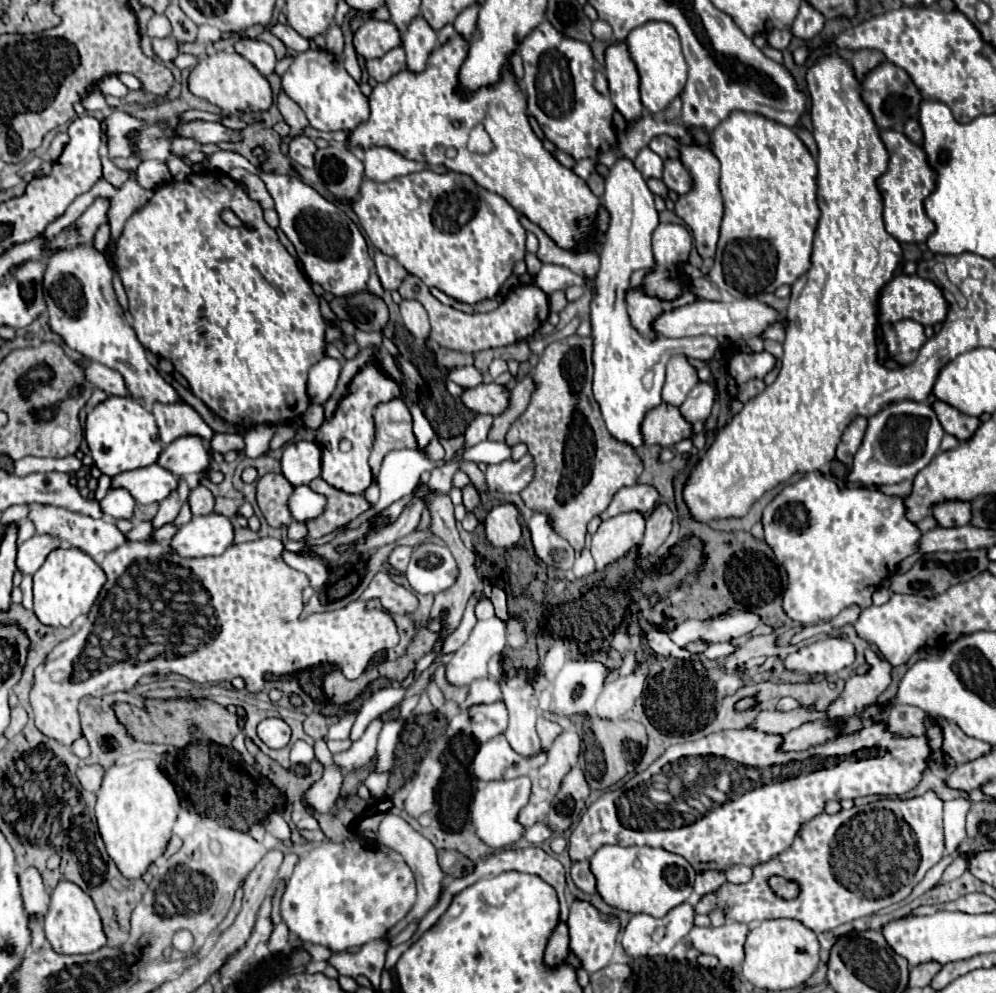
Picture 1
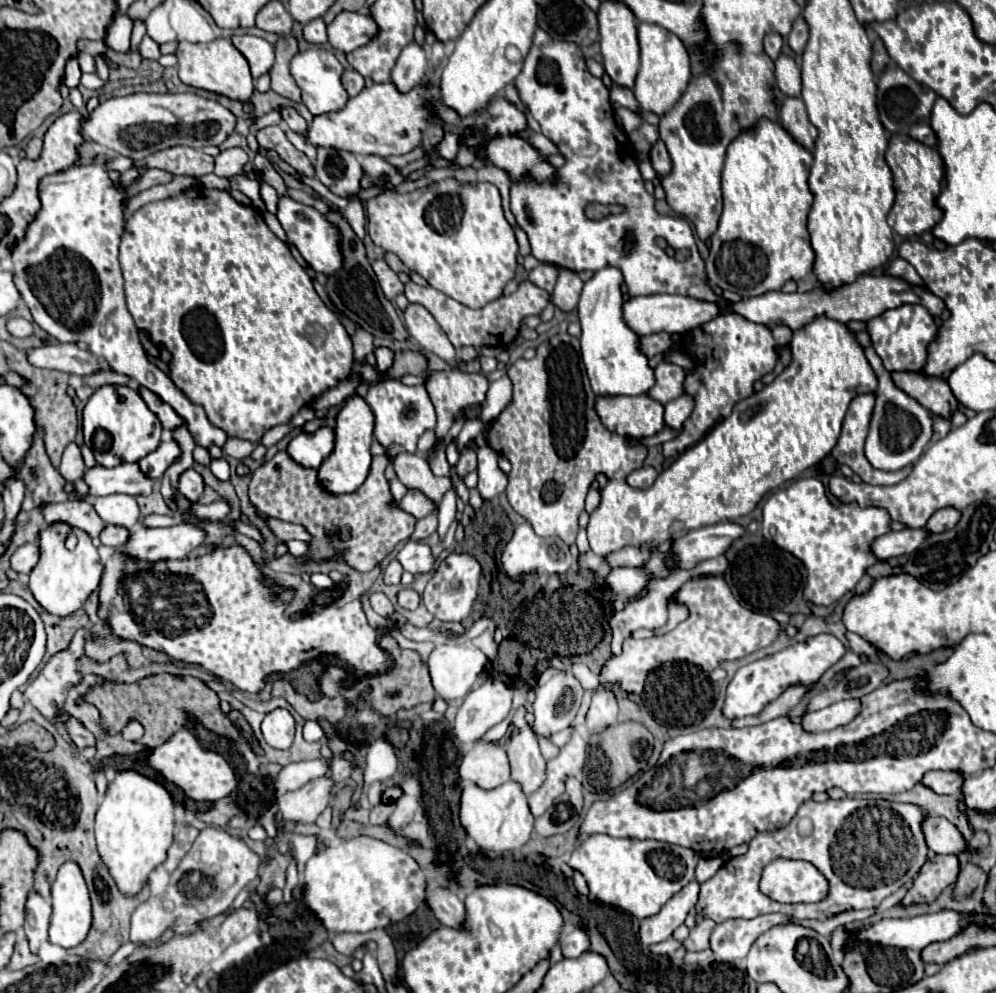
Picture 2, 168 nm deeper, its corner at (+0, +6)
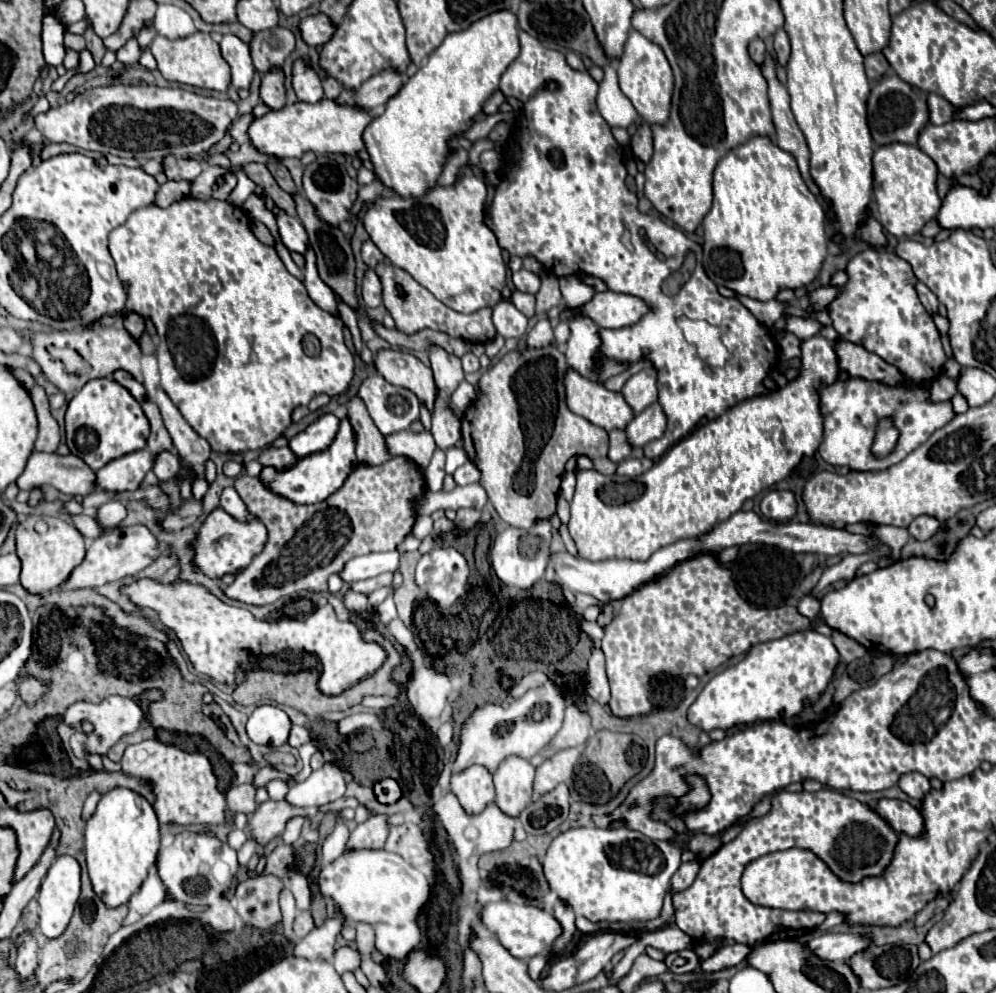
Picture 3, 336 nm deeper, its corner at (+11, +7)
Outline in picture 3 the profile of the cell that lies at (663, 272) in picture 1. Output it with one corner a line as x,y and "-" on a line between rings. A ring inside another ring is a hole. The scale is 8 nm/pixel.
519,31
519,45
521,45
521,53
503,73
499,89
507,97
515,97
515,99
523,101
523,111
519,115
515,131
511,133
511,139
515,145
511,151
511,157
507,157
507,163
503,163
503,167
499,169
501,183
495,187
493,201
485,211
485,225
495,233
501,249
505,249
517,257
535,257
555,277
587,273
587,275
603,279
609,289
639,297
647,303
649,313
645,313
635,325
629,325
623,329
599,329
601,347
599,347
599,357
597,357
595,365
601,367
607,359
631,365
643,357
653,363
653,367
657,369
657,393
659,393
657,403
661,405
661,409
667,417
667,429
665,429
663,437
647,443
643,447
643,451
645,451
645,457
659,459
669,447
673,447
677,441
687,437
691,433
691,429
701,419
717,419
727,409
735,407
737,403
741,403
745,399
771,393
763,385
763,379
769,375
769,371
779,361
777,343
775,343
773,335
765,329
765,325
761,325
751,315
751,311
739,303
739,299
723,297
717,291
717,285
707,277
707,273
703,269
701,245
687,239
681,229
667,225
659,217
639,213
637,195
625,187
627,171
623,165
621,145
613,139
607,121
601,117
601,113
597,111
597,105
595,105
595,97
597,97
597,89
599,89
597,81
587,71
571,69
563,57
563,53
543,47
529,33
-
547,79
557,81
559,89
545,91
543,83
-
623,229
629,229
635,251
629,251
621,243
619,237
621,237
-
639,229
645,229
649,241
659,251
663,249
665,261
661,261
655,253
649,251
649,247
643,243
643,239
639,235
-
687,251
693,251
697,255
697,267
691,273
689,281
681,287
681,291
673,297
667,297
661,291
661,283
673,271
677,271
681,267
-
679,315
687,315
689,319
705,319
713,325
727,327
725,347
731,351
733,357
727,361
727,365
723,369
709,367
703,359
697,357
697,349
685,341
683,331
677,325

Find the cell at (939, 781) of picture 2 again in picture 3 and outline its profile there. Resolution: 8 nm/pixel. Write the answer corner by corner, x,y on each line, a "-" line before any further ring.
907,773
907,775
899,777
899,783
897,783
897,785
899,785
899,789
901,789
903,793
907,793
907,795
913,797
913,799
925,797
925,795
929,793
929,789
931,789
929,779
923,777
921,773

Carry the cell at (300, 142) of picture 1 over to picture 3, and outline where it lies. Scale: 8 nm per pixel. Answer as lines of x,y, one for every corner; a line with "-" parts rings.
273,67
261,77
261,101
269,109
281,109
285,105
285,75
281,67

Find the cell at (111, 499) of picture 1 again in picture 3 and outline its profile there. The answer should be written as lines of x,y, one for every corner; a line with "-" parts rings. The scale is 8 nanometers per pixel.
107,501
97,509
97,521
103,527
117,527
127,517
127,509
121,501

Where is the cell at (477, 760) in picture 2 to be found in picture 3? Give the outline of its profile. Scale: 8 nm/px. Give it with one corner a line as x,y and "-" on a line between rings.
481,765
451,777
451,791
457,795
465,813
481,813
495,799
493,779

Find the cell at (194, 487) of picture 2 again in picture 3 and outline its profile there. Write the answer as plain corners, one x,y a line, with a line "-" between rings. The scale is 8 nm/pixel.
161,451
155,455
153,459
153,473
161,479
161,481
171,481
177,477
179,473
179,459
173,451

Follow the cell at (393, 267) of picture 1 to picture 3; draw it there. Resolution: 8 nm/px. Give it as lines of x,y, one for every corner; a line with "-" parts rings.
373,269
365,271
363,279
363,301
367,307
379,307
381,305
381,281
375,275

